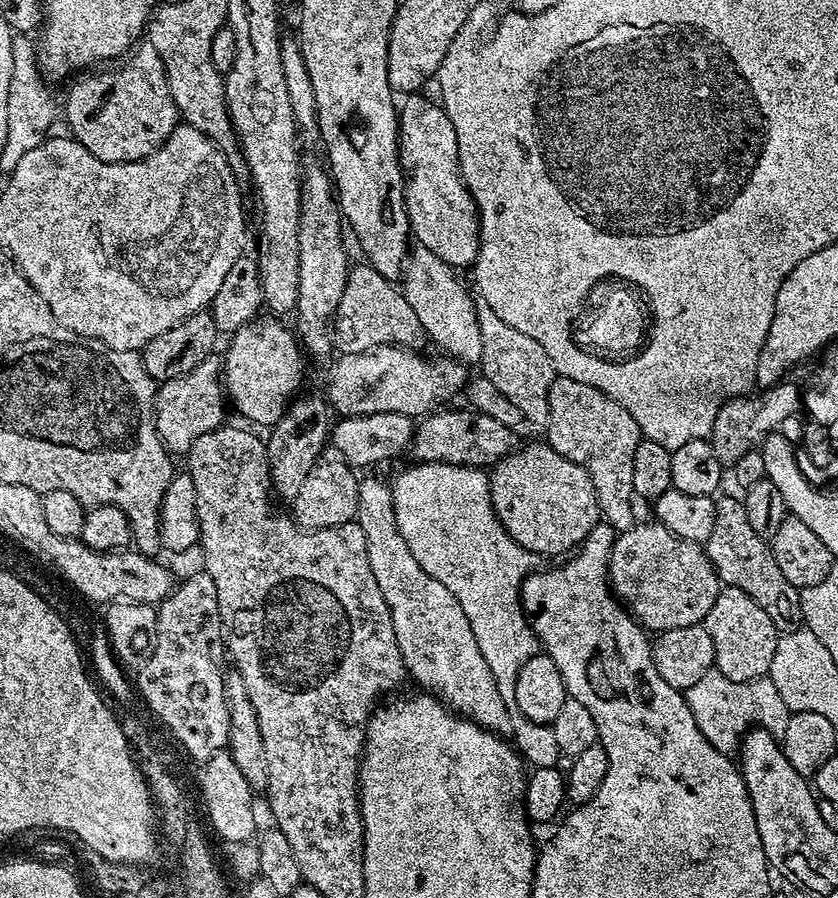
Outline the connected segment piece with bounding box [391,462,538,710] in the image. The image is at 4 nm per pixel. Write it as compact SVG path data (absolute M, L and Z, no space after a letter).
M423 462L411 466L413 468L406 469L396 484L394 480L391 485L398 530L402 538L406 538L406 546L410 546L410 554L414 554L418 566L422 566L430 578L438 578L438 582L458 598L466 618L470 618L470 630L474 630L474 638L478 638L478 650L482 650L482 658L486 658L486 666L490 666L490 674L494 674L494 686L498 686L502 702L506 702L508 709L515 709L514 686L518 682L518 670L522 670L522 666L538 652L537 638L524 615L524 605L520 603L520 587L537 567L537 557L506 534L502 522L494 514L488 472L483 467Z

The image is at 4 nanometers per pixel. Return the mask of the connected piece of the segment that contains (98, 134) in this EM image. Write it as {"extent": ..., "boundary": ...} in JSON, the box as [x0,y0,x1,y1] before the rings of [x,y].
{"extent":[62,43,181,164],"boundary":[[[141,43],[124,62],[121,68],[109,72],[92,70],[77,75],[68,88],[64,106],[62,102],[62,116],[68,119],[71,139],[86,146],[94,158],[111,164],[146,159],[164,145],[181,123],[158,50],[150,43]]]}

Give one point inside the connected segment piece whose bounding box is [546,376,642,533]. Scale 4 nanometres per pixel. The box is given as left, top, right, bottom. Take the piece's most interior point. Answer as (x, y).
(588, 427)

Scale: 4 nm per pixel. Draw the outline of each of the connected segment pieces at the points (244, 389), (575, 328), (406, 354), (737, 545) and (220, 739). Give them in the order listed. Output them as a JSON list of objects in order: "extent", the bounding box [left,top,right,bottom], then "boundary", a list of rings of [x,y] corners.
[{"extent":[222,318,304,426],"boundary":[[[257,318],[231,333],[228,353],[222,356],[222,379],[231,407],[233,404],[249,420],[249,425],[271,426],[280,421],[284,409],[301,391],[304,364],[300,361],[302,345],[295,331],[284,328],[283,319],[264,319]]]},{"extent":[568,270,658,366],"boundary":[[[619,270],[594,274],[572,307],[572,316],[568,316],[568,345],[600,364],[615,366],[640,360],[644,352],[650,351],[652,339],[658,335],[658,309],[648,289]]]},{"extent":[326,344,470,418],"boundary":[[[387,344],[381,348],[371,348],[368,352],[346,352],[335,357],[336,365],[332,368],[332,373],[328,376],[328,392],[326,391],[326,400],[330,405],[331,411],[337,417],[343,418],[346,416],[369,416],[370,414],[378,414],[379,412],[393,412],[394,414],[402,414],[403,416],[410,416],[413,418],[423,418],[439,409],[447,400],[452,400],[456,395],[465,391],[466,385],[470,379],[469,369],[461,364],[459,360],[451,358],[440,358],[444,360],[427,360],[426,357],[420,356],[419,351],[411,348],[400,348],[396,344]]]},{"extent":[702,495,801,633],"boundary":[[[717,495],[715,501],[714,530],[710,530],[710,538],[704,541],[702,547],[721,585],[746,590],[746,594],[750,594],[750,598],[754,598],[754,602],[770,614],[770,622],[774,622],[777,633],[792,632],[801,627],[800,589],[782,575],[782,570],[778,570],[771,543],[765,537],[754,534],[754,526],[750,526],[750,518],[746,518],[743,499],[739,495]]]},{"extent":[134,570,230,760],"boundary":[[[197,570],[181,584],[179,581],[168,593],[168,597],[160,601],[156,608],[156,641],[152,645],[156,647],[152,663],[144,666],[142,673],[135,673],[134,678],[142,683],[144,695],[151,700],[152,707],[175,728],[176,736],[180,736],[188,749],[196,756],[208,760],[214,758],[214,754],[223,752],[228,747],[230,710],[224,689],[226,629],[220,623],[218,589],[214,587],[214,578],[210,578],[208,572]]]}]

